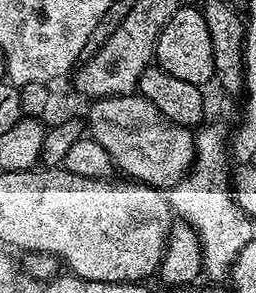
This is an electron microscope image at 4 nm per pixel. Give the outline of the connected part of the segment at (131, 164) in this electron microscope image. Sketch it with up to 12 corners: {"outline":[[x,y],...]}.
{"outline":[[139,94],[95,99],[86,130],[133,181],[169,190],[193,131]]}

